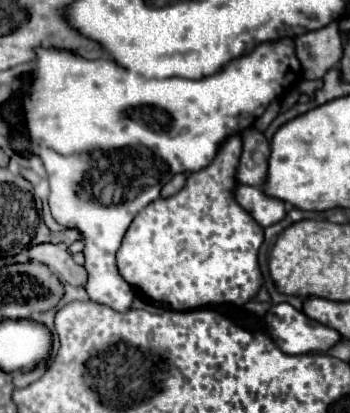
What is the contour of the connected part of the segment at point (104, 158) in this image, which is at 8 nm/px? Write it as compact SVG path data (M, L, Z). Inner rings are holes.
M284 37L274 43L258 45L250 55L230 61L216 75L190 81L180 77L170 79L150 79L132 77L124 67L112 59L84 59L76 53L66 53L66 49L36 49L38 69L34 71L34 81L28 87L24 99L26 125L34 145L36 155L46 161L52 153L62 157L62 169L50 171L50 209L52 217L64 225L82 231L84 235L84 257L88 271L88 297L96 303L108 305L114 311L126 313L132 307L134 289L118 273L114 255L122 243L122 237L132 223L138 209L146 207L160 197L162 181L170 181L176 173L192 173L210 165L218 153L218 145L230 137L230 133L242 133L254 125L254 121L266 111L266 107L284 97L288 89L302 81L300 61L294 53L294 39ZM88 153L96 169L90 173L80 173L80 155Z

